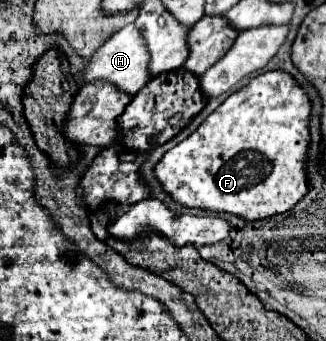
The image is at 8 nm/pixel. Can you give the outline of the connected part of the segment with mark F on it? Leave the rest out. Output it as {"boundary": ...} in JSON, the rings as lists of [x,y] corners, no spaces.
{"boundary":[[[262,73],[218,105],[190,137],[166,151],[154,177],[182,207],[232,213],[246,221],[290,211],[308,191],[304,163],[310,107],[306,93],[288,73]]]}

